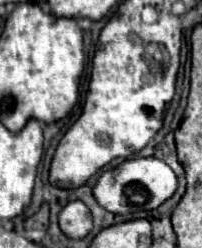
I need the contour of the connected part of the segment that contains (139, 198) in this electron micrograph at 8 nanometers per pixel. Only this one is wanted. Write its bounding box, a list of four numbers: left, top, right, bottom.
[93,158,177,214]

